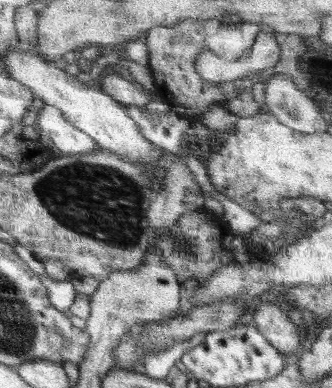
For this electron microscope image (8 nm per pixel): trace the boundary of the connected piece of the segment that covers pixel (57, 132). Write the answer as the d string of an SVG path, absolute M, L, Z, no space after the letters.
M42 105L34 125L39 127L44 135L48 135L50 141L64 155L76 155L100 149L92 137L74 127L57 107Z

